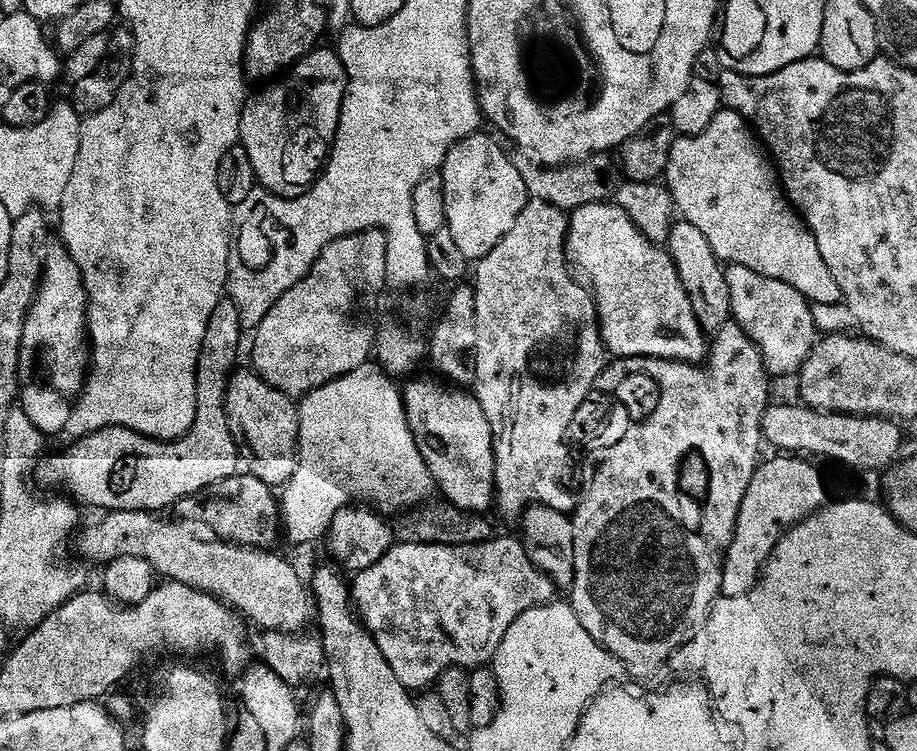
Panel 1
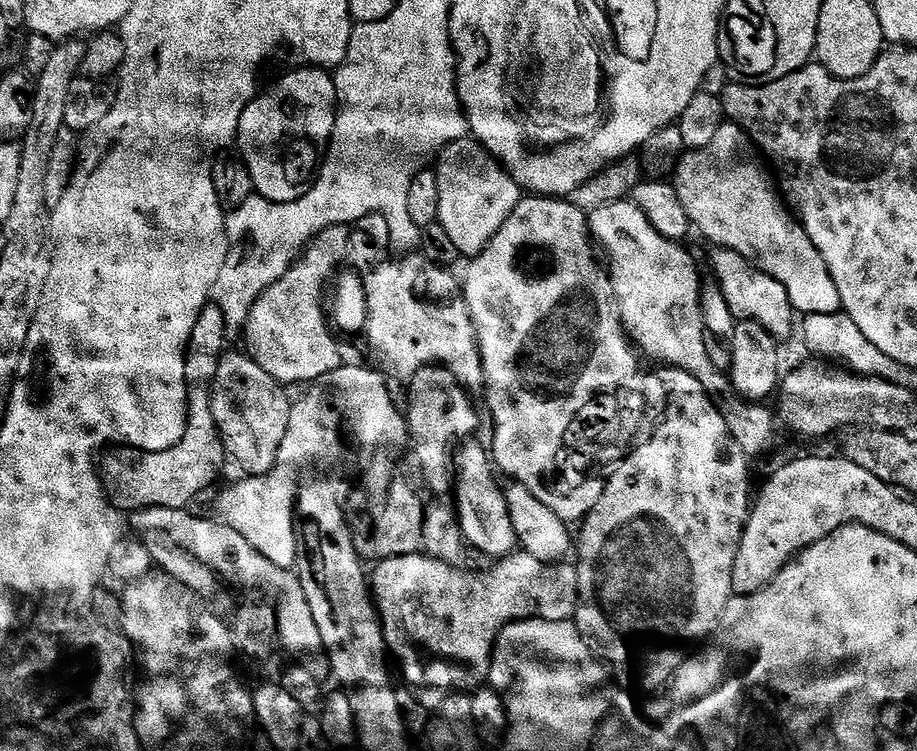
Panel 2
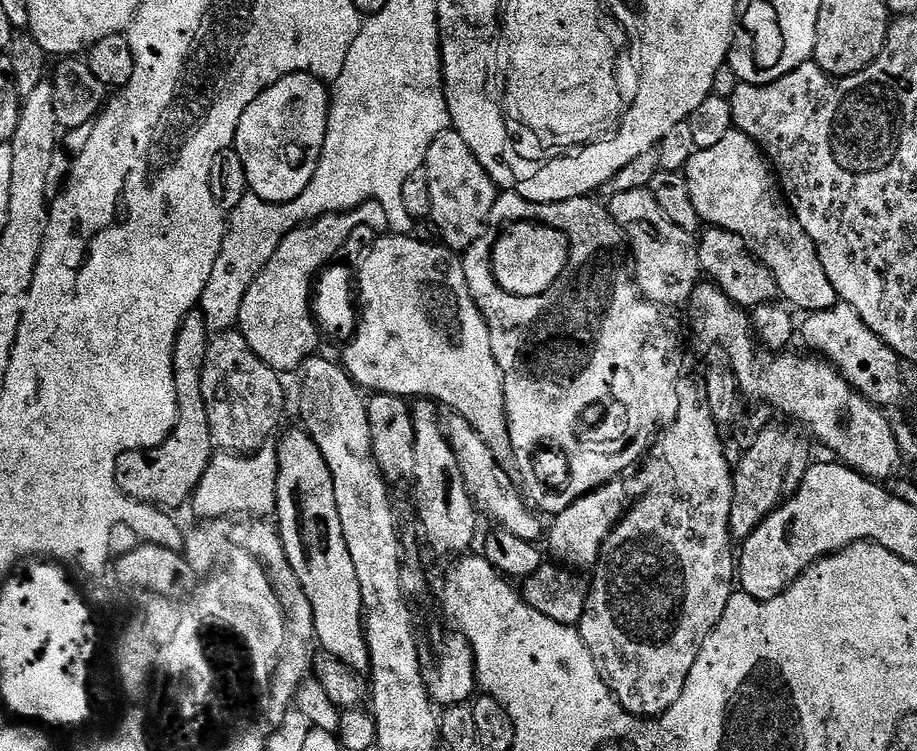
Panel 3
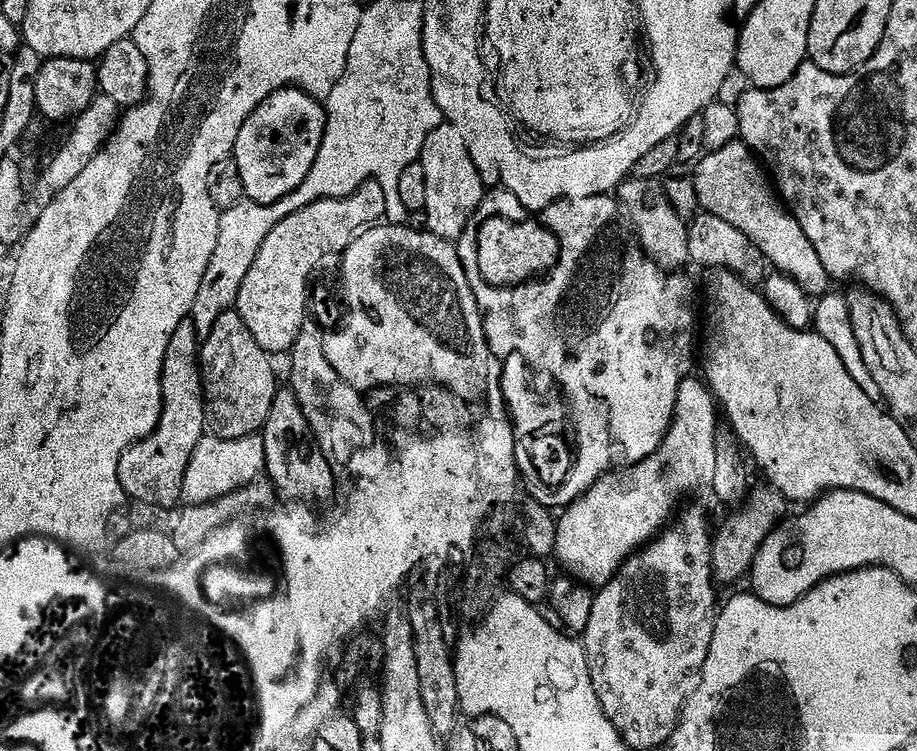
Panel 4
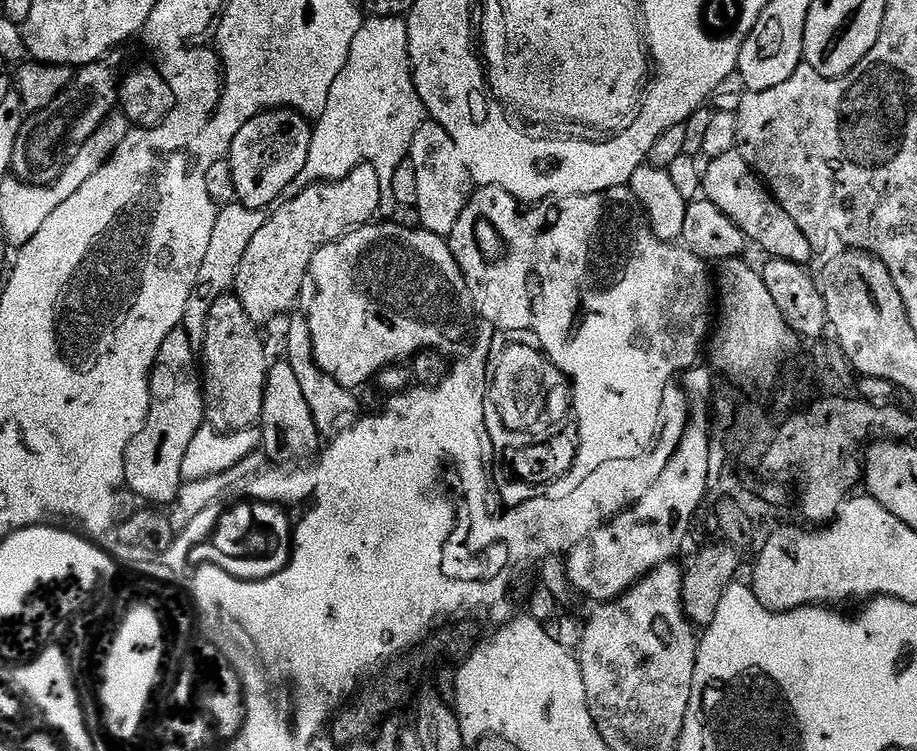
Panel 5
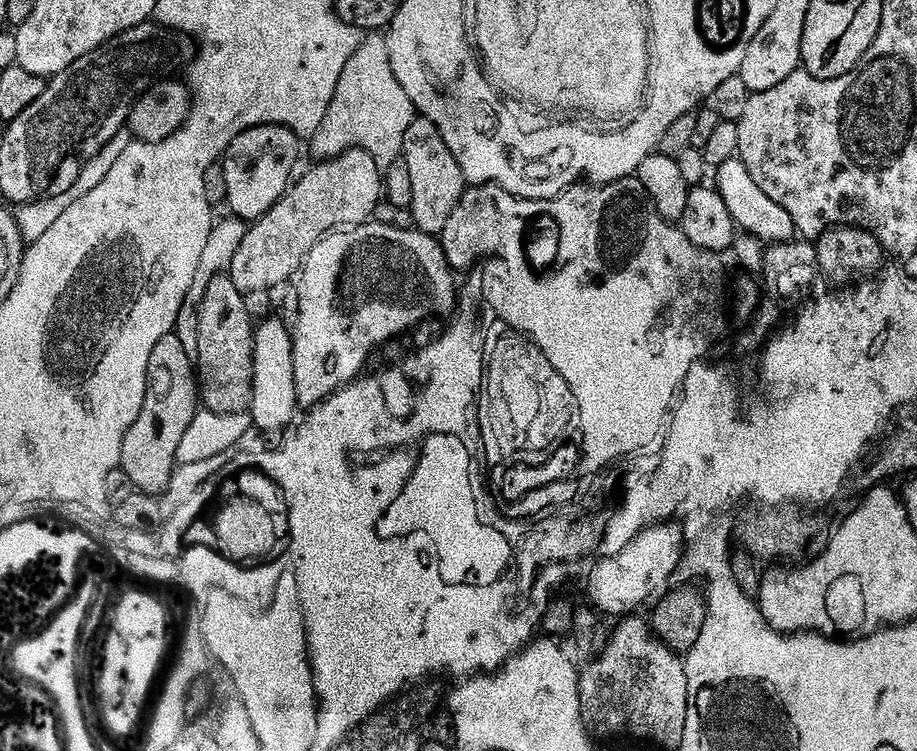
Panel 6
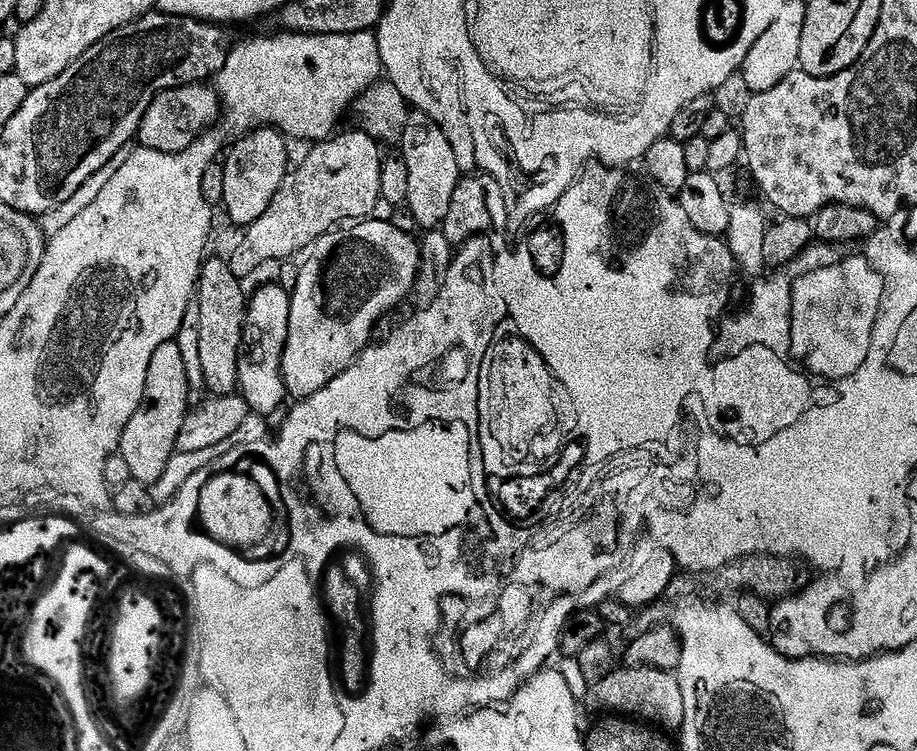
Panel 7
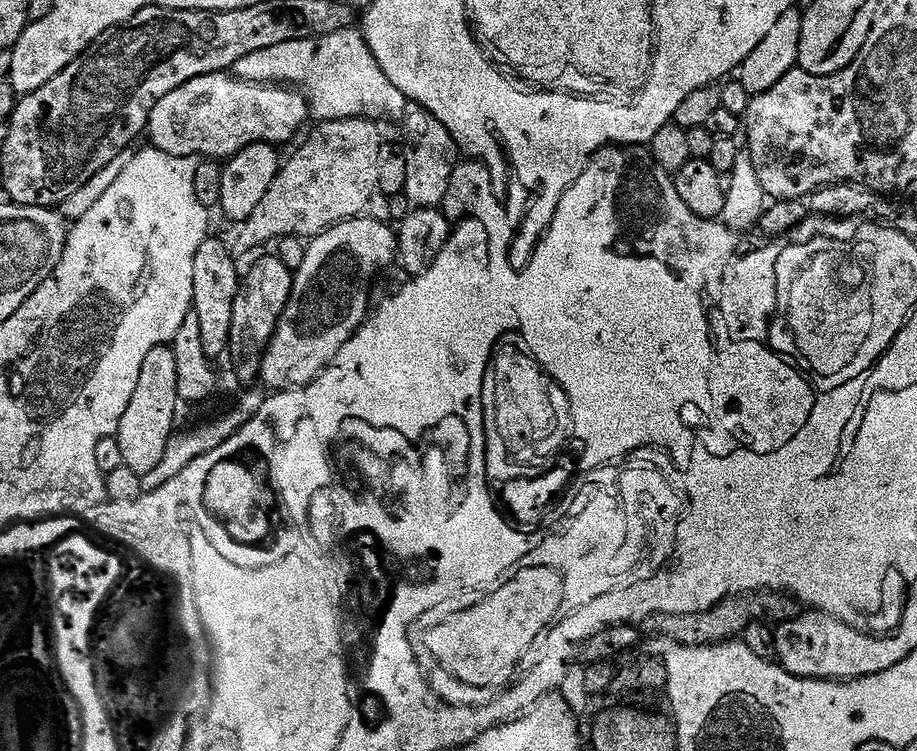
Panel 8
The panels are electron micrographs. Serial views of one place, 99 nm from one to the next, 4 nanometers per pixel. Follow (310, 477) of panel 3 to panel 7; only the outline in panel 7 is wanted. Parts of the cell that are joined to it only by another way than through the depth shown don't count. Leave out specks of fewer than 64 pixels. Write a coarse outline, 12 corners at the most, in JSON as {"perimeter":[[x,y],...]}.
{"perimeter":[[280,283],[248,296],[238,392],[249,413],[286,401],[282,354],[292,298]]}

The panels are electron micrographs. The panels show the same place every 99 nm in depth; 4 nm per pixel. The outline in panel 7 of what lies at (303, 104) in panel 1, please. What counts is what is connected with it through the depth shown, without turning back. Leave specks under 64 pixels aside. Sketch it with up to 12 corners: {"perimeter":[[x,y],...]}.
{"perimeter":[[265,126],[227,149],[222,208],[247,226],[290,171],[283,132]]}

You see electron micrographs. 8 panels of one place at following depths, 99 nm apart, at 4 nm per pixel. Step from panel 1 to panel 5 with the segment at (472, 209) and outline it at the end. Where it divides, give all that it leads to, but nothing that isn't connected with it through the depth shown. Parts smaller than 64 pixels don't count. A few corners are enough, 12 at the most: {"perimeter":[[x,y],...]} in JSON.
{"perimeter":[[425,119],[412,139],[419,223],[451,236],[474,191],[454,138]]}

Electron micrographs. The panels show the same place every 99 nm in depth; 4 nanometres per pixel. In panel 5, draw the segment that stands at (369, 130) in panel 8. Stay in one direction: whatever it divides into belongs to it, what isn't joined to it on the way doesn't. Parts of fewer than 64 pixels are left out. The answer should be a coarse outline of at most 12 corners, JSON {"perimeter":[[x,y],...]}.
{"perimeter":[[360,164],[292,195],[250,238],[234,295],[257,326],[285,315],[316,251],[377,219]]}

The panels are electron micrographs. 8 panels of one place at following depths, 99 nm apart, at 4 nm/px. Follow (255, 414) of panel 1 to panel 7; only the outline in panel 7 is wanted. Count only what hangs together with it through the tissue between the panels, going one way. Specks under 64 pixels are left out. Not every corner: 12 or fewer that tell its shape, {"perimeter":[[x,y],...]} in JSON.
{"perimeter":[[227,259],[200,265],[204,388],[238,388],[248,296]]}

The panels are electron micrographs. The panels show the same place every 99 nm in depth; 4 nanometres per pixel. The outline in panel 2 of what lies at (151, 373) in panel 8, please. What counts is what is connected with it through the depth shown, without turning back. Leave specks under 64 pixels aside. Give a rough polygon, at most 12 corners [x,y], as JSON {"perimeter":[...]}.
{"perimeter":[[210,302],[186,354],[188,425],[170,450],[116,446],[102,479],[115,507],[188,508],[226,445],[212,383],[230,337]]}

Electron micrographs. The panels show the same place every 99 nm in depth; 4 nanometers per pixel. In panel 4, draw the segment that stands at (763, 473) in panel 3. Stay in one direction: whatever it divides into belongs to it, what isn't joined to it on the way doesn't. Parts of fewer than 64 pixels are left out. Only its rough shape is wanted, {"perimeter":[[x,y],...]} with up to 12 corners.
{"perimeter":[[753,487],[712,538],[717,585],[749,575],[789,515],[777,488]]}

